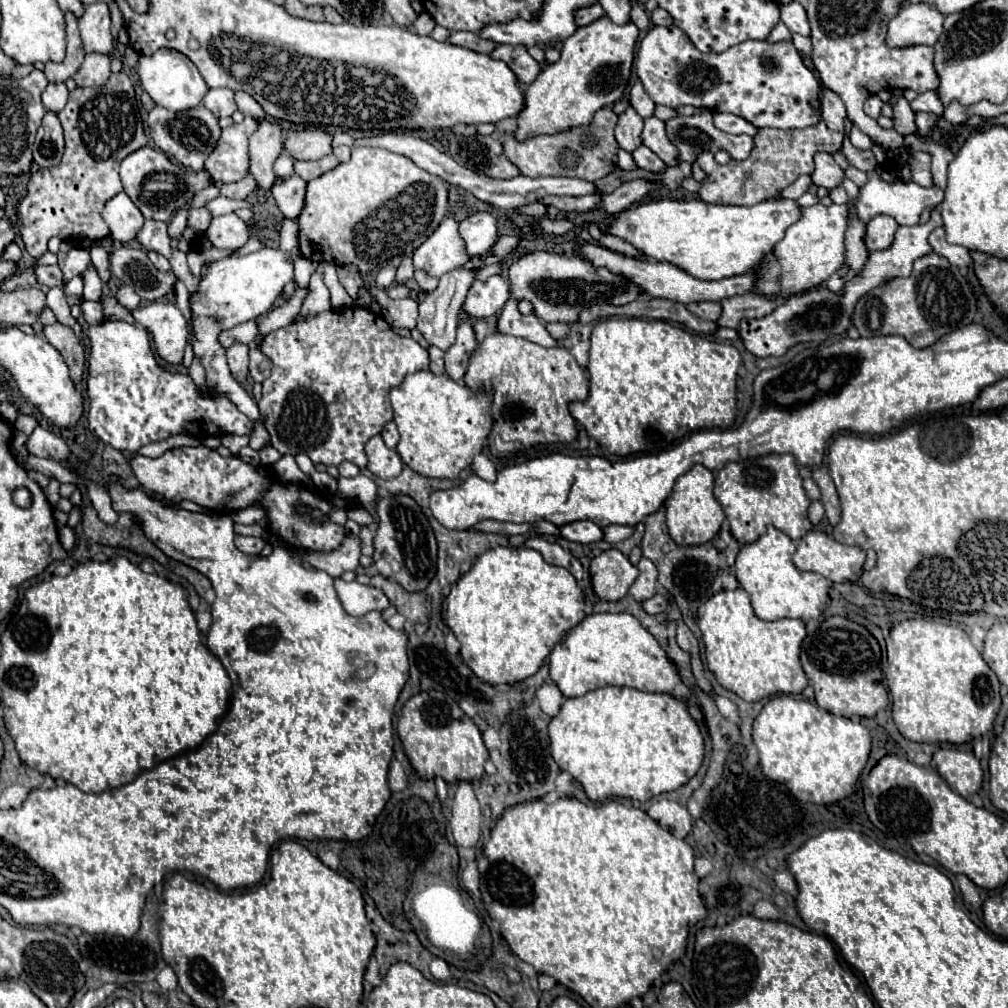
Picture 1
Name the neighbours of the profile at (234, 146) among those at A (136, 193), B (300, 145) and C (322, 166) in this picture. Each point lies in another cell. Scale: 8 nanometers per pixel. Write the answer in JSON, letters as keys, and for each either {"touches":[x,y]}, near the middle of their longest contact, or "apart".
{"A":{"touches":[208,174]},"B":"apart","C":"apart"}

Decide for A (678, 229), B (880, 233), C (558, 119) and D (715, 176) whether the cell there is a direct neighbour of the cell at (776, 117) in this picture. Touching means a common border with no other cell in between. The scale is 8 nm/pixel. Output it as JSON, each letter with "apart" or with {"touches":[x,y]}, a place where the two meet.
{"A":"apart","B":"apart","C":{"touches":[634,59]},"D":{"touches":[791,129]}}

